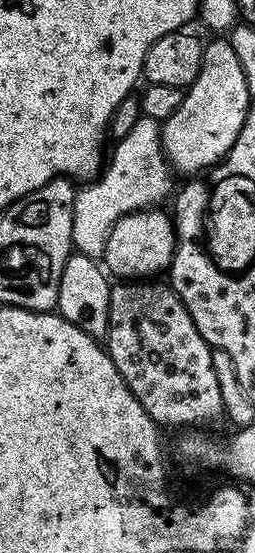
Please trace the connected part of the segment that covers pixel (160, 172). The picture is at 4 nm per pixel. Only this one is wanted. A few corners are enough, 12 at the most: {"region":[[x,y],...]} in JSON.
{"region":[[141,117],[76,190],[73,247],[102,256],[119,218],[154,208],[172,172]]}

